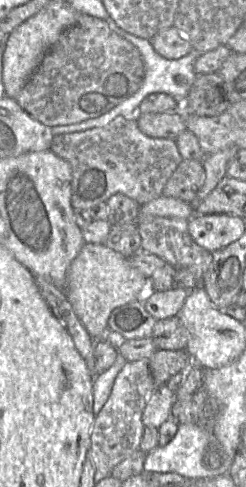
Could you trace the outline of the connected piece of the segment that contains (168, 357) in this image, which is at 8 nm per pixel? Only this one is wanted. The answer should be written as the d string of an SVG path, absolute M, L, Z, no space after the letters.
M157 350L149 359L149 367L156 385L166 384L178 372L193 364L186 350Z

